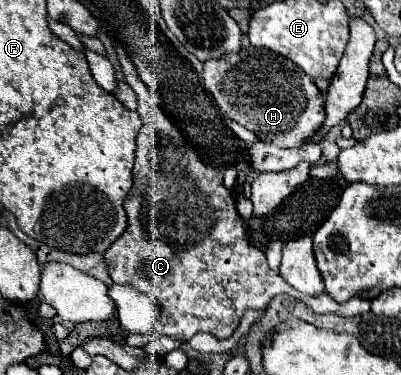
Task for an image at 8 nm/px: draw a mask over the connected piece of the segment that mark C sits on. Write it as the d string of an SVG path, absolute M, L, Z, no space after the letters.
M114 41L114 47L124 79L136 93L136 111L142 119L142 129L136 139L134 187L124 199L128 227L104 251L104 261L114 283L130 285L156 299L160 319L156 321L154 333L174 339L210 333L222 341L236 331L246 309L266 309L276 295L296 297L316 313L368 313L368 299L356 297L346 303L336 303L328 293L308 297L284 283L268 267L266 255L250 245L246 237L244 221L236 211L232 193L224 187L222 171L202 163L198 153L164 115L156 97L144 87L122 45Z

